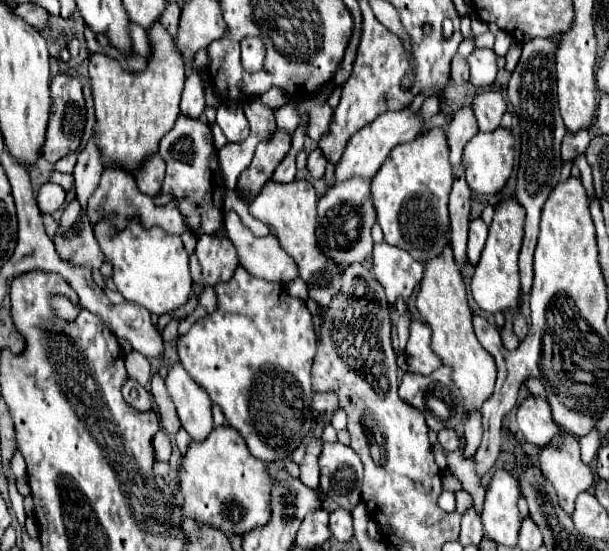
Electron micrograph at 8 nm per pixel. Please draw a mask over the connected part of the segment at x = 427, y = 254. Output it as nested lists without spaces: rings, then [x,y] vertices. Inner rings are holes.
[[[429,129],[429,133],[421,133],[421,137],[397,145],[371,179],[371,199],[377,211],[377,223],[385,233],[385,241],[405,249],[421,263],[439,255],[451,239],[447,213],[451,183],[453,173],[443,129]]]

